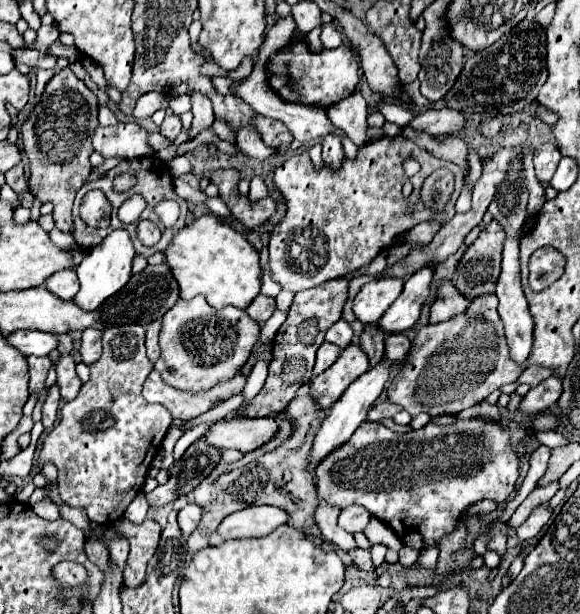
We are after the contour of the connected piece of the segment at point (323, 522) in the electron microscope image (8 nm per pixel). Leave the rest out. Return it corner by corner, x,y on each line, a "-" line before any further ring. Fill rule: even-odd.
321,502
315,510
315,522
317,522
317,526
319,526
319,530
327,542
333,542
341,550
349,552
351,548
355,548
355,540
353,540
353,534
349,534
337,526
339,512
341,512
339,506
329,506
329,504

